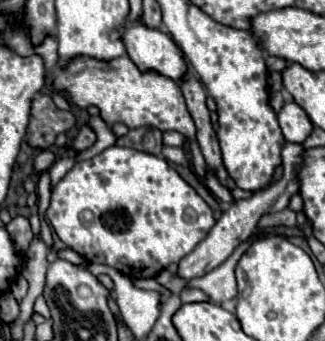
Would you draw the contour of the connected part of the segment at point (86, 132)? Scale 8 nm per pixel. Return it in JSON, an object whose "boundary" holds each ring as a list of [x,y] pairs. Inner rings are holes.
{"boundary":[[[86,124],[86,126],[80,128],[80,132],[78,132],[78,136],[74,138],[74,144],[72,144],[72,146],[74,146],[76,152],[82,152],[82,150],[90,148],[94,142],[96,142],[96,134],[94,134],[94,130]]]}

